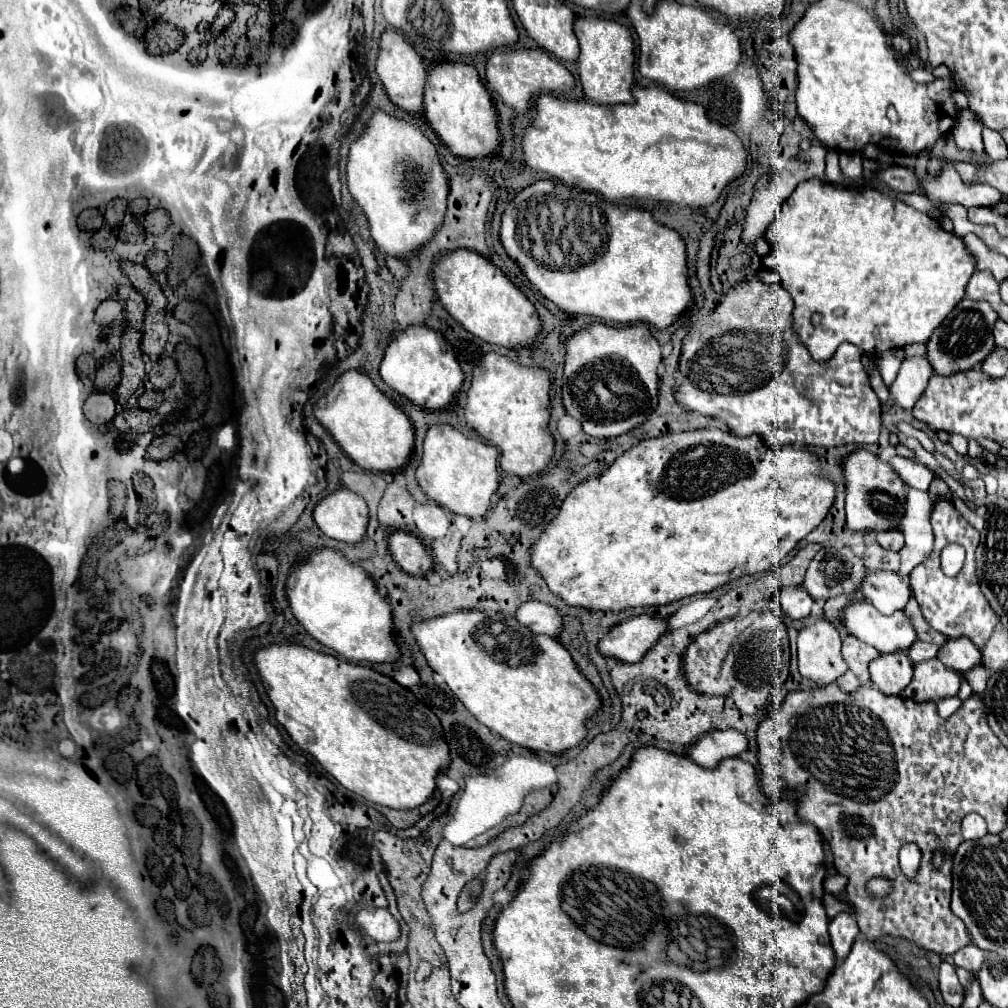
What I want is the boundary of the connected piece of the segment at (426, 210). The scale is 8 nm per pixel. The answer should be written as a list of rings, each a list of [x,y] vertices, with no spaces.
[[[376,111],[362,137],[350,145],[346,175],[350,195],[366,213],[372,239],[386,255],[396,259],[412,255],[442,225],[448,179],[434,145],[414,123]]]

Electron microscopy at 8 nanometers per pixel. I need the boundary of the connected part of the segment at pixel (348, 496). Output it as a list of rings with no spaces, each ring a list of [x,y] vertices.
[[[340,487],[316,505],[314,521],[324,535],[356,545],[366,535],[368,505],[350,489]]]

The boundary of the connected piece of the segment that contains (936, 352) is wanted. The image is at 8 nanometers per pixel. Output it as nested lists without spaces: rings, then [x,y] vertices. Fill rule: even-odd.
[[[964,297],[948,315],[948,319],[944,319],[944,323],[932,333],[932,339],[928,341],[928,359],[934,367],[934,371],[938,375],[954,375],[958,371],[966,371],[972,369],[976,365],[980,365],[994,349],[994,323],[998,319],[998,313],[990,307],[990,303],[986,301],[972,301],[968,297]]]

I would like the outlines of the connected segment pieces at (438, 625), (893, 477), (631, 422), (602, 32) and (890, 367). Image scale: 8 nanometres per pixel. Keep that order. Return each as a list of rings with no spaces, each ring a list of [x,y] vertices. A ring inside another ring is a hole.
[[[458,611],[416,623],[412,625],[412,633],[416,635],[416,641],[430,667],[448,683],[452,693],[462,699],[468,711],[482,725],[490,727],[494,733],[516,745],[560,755],[566,749],[576,747],[586,737],[586,723],[602,707],[596,687],[582,675],[568,649],[554,637],[536,633],[530,635],[530,631],[522,629],[514,617],[510,623],[510,615]]]
[[[860,449],[848,455],[842,465],[842,475],[846,481],[846,521],[854,531],[890,531],[900,527],[900,519],[906,513],[906,491],[908,485],[900,475],[884,463],[878,455]]]
[[[594,323],[584,331],[576,333],[566,343],[566,365],[564,365],[564,385],[562,385],[562,403],[574,419],[580,421],[586,435],[596,439],[610,439],[632,431],[642,425],[658,407],[658,365],[662,361],[660,345],[652,337],[650,329],[644,323],[610,327]]]
[[[582,17],[574,23],[576,37],[580,41],[578,75],[584,87],[584,95],[598,105],[634,103],[632,83],[634,83],[634,39],[632,33],[616,23],[602,17]]]
[[[884,351],[880,357],[878,357],[878,367],[880,367],[880,375],[884,379],[886,385],[892,385],[896,375],[898,375],[898,369],[904,361],[904,351]]]

